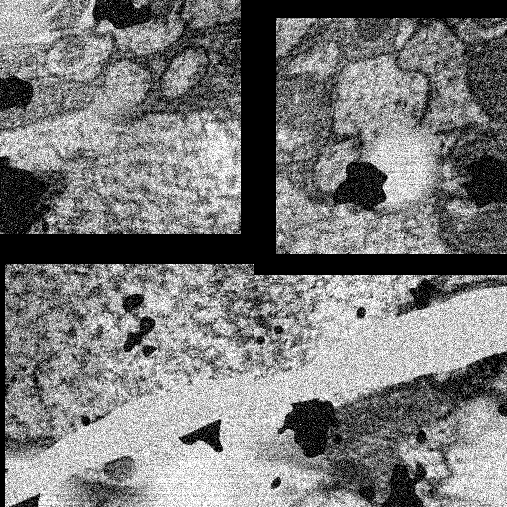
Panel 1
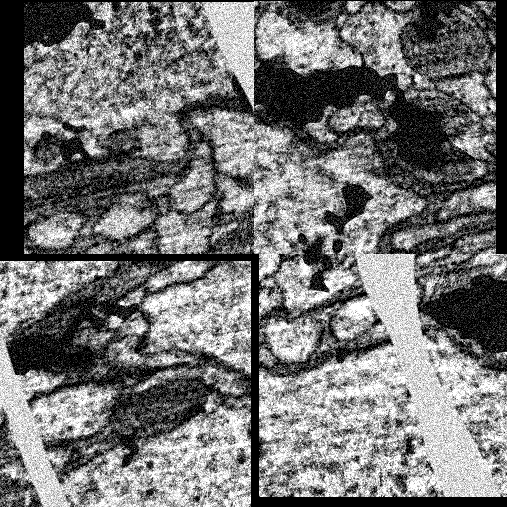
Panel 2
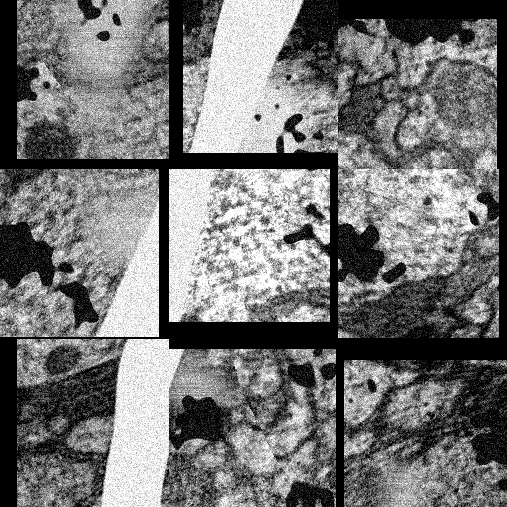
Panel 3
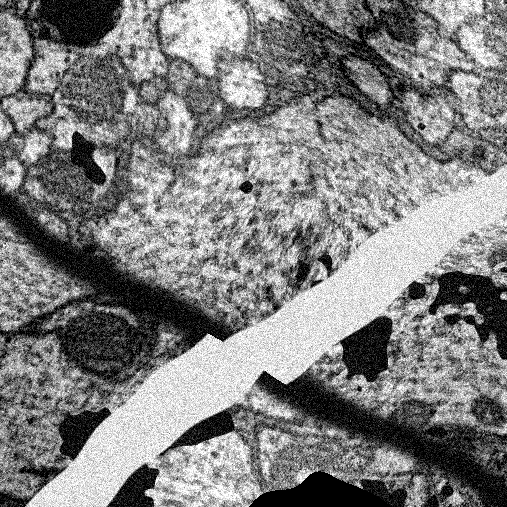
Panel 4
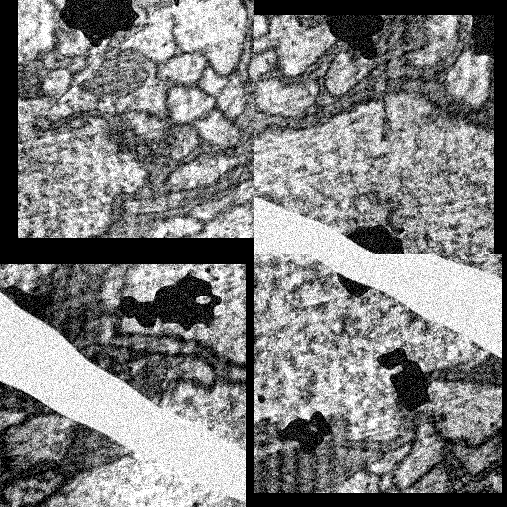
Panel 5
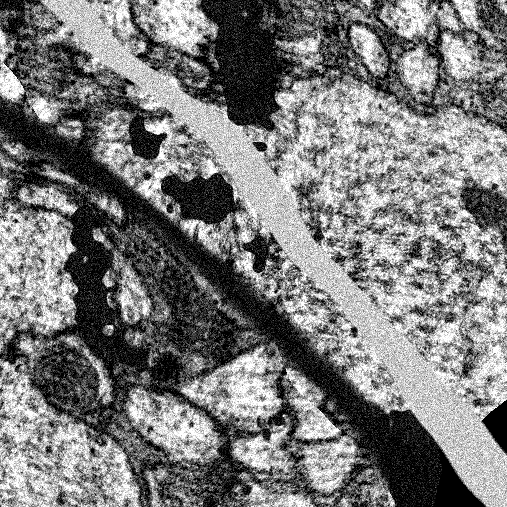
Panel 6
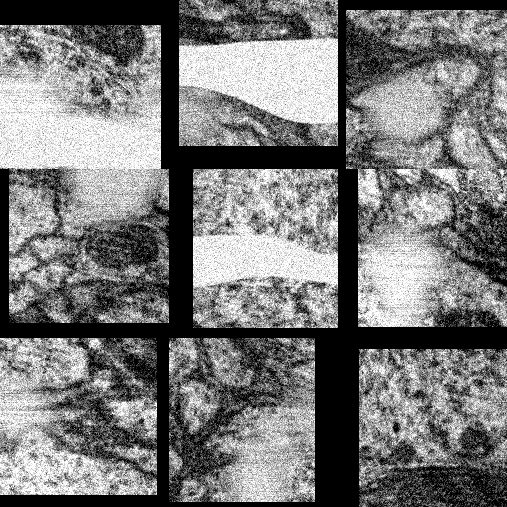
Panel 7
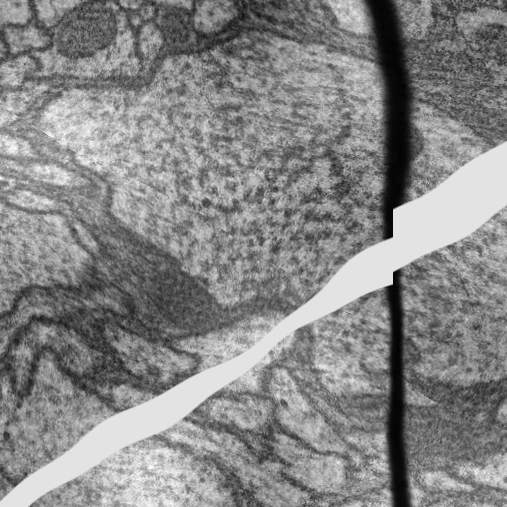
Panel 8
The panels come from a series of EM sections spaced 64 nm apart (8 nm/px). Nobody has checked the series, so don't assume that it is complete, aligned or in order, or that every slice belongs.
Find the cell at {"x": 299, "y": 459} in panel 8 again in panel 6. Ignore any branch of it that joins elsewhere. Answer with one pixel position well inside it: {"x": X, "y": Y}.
{"x": 332, "y": 465}

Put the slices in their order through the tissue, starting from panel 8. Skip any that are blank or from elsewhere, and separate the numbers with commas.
8, 7, 5, 3, 2, 4, 1, 6

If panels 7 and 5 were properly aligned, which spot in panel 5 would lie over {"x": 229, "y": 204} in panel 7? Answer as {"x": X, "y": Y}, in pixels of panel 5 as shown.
{"x": 45, "y": 180}

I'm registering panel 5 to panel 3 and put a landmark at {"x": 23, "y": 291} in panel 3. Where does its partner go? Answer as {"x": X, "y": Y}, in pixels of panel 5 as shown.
{"x": 260, "y": 349}

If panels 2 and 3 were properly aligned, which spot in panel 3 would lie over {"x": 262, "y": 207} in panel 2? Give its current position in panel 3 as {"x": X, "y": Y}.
{"x": 324, "y": 174}

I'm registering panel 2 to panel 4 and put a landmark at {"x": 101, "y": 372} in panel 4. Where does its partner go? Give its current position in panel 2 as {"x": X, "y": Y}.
{"x": 152, "y": 434}

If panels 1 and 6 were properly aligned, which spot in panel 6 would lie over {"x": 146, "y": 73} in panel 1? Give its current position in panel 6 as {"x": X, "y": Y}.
{"x": 399, "y": 57}

